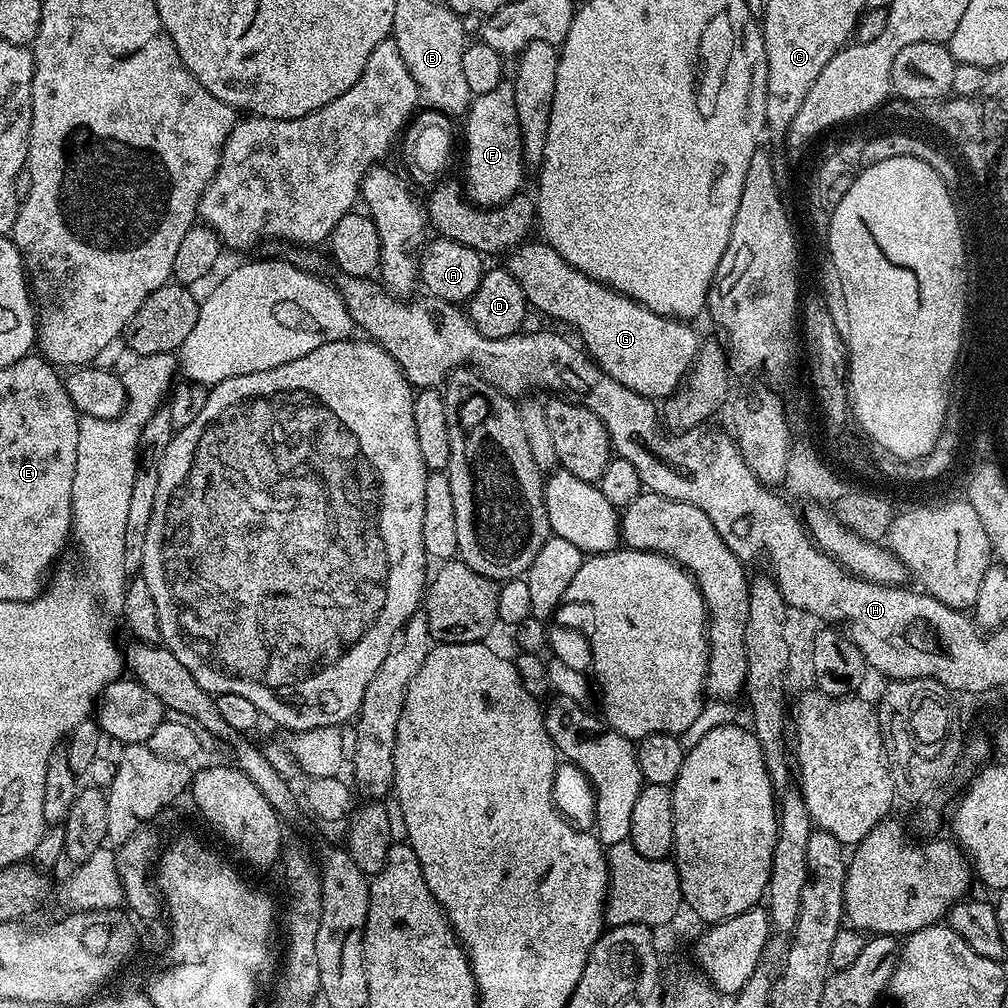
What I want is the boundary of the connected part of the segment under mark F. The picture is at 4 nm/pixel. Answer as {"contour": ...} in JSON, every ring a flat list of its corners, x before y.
{"contour":[[511,83,494,86,481,96,473,96,466,113,468,125,464,136,468,139,468,184,466,195,473,204,495,206,505,204,521,191,524,184,524,143,518,126,518,106,514,106]]}

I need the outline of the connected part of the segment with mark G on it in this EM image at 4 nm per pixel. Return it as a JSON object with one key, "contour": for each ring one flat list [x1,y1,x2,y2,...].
{"contour":[[525,242,519,248,513,248,506,256,508,273,518,282,518,286,522,286,529,305,535,311,537,308,538,311,545,312,550,319,557,320,560,324,569,324,580,335,578,340,584,351,602,371,614,378,614,382,622,382,622,386,649,398,671,396,680,387,684,377,689,375,700,355,702,337,692,329,693,325,683,320,673,320,670,316,660,316,645,304,592,280,570,266,570,262,566,262,566,258,562,258,562,254,558,254,558,250,554,250,546,242,532,243]]}

